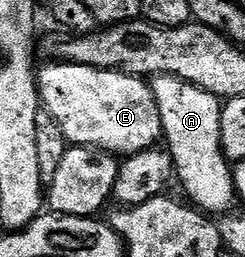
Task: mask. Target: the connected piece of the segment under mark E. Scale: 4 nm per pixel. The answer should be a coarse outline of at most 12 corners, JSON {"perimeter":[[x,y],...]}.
{"perimeter":[[48,62],[43,111],[69,145],[127,158],[161,143],[147,79]]}

